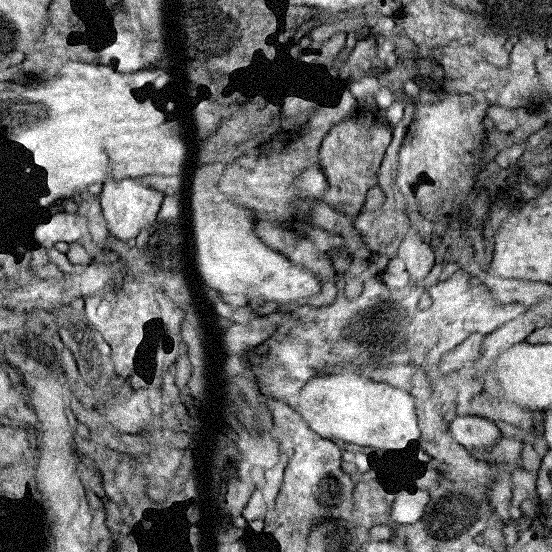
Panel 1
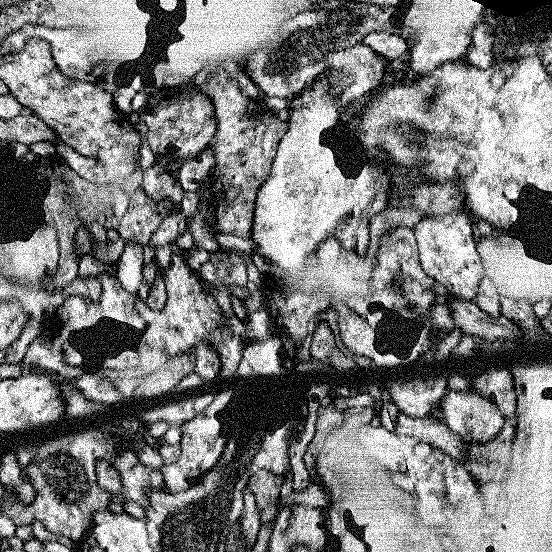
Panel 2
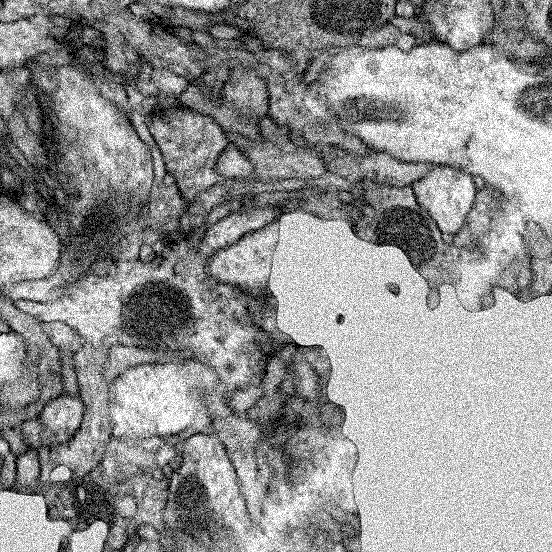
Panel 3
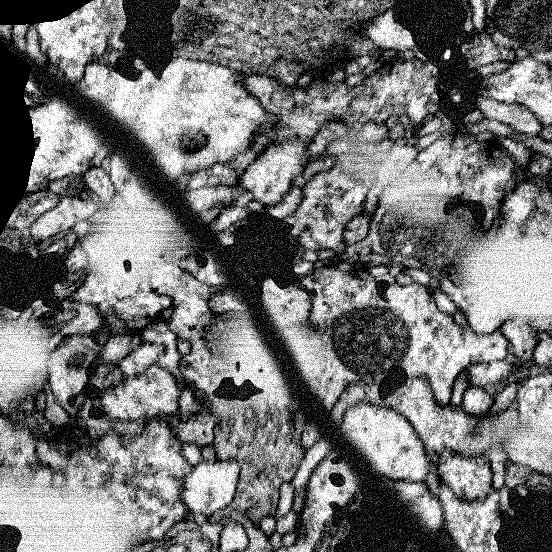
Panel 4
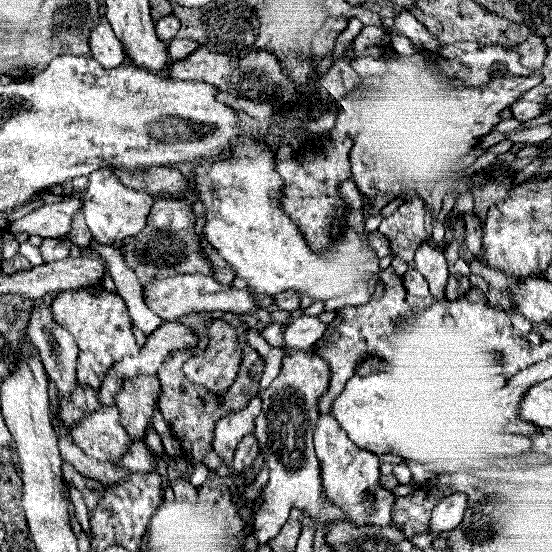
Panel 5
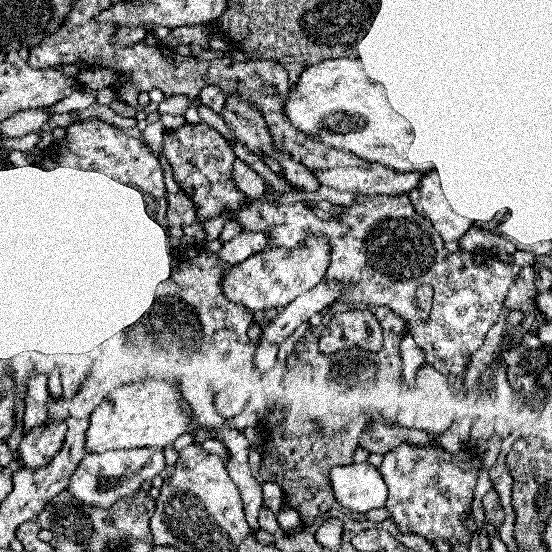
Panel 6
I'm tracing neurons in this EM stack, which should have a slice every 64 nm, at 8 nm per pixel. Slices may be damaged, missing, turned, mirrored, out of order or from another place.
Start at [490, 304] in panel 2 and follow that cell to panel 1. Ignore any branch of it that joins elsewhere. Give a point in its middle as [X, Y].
[98, 227]

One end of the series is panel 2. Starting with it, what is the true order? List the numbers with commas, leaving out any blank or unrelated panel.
2, 5, 1, 3, 6, 4

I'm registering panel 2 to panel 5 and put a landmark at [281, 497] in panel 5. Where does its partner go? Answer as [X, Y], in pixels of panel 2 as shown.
[268, 442]

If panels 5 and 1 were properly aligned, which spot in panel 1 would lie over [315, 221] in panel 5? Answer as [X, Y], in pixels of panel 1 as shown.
[274, 211]

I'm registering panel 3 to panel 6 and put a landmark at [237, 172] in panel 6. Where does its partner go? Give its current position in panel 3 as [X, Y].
[228, 156]

